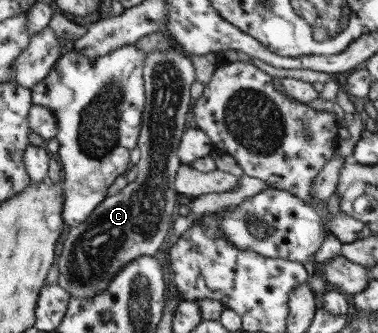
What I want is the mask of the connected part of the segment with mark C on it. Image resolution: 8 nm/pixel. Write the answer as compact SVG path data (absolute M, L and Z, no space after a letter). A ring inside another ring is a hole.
M157 50L145 54L142 67L144 102L142 120L137 138L137 148L140 150L134 181L112 196L106 195L100 204L86 217L84 222L74 228L69 228L62 244L60 255L56 258L58 271L57 285L69 296L86 298L102 292L108 286L113 276L130 261L140 256L159 256L164 236L170 230L170 224L175 216L177 192L173 182L177 168L181 165L176 150L181 134L188 122L192 99L188 90L195 80L194 69L189 56L178 50Z

